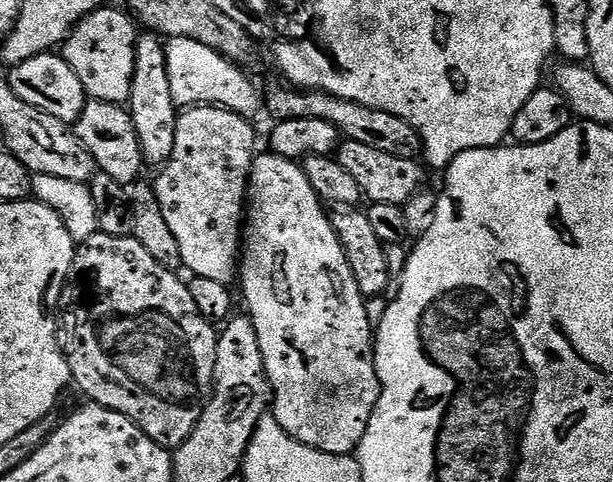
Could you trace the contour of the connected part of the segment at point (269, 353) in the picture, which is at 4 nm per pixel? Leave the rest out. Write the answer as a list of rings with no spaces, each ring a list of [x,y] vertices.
[[[273,153],[259,154],[250,170],[248,184],[248,218],[244,223],[242,249],[240,252],[240,284],[242,295],[246,298],[248,317],[254,322],[256,337],[260,341],[260,353],[264,357],[264,369],[270,379],[272,395],[272,414],[276,421],[293,439],[309,447],[327,451],[333,455],[348,455],[357,452],[360,441],[368,429],[368,421],[378,404],[380,388],[378,374],[374,364],[374,348],[372,346],[372,319],[366,312],[367,296],[362,294],[360,285],[356,285],[356,277],[352,277],[352,269],[346,260],[344,249],[340,245],[338,235],[334,231],[331,216],[326,215],[327,208],[323,200],[308,185],[308,177],[295,160],[285,159]]]

